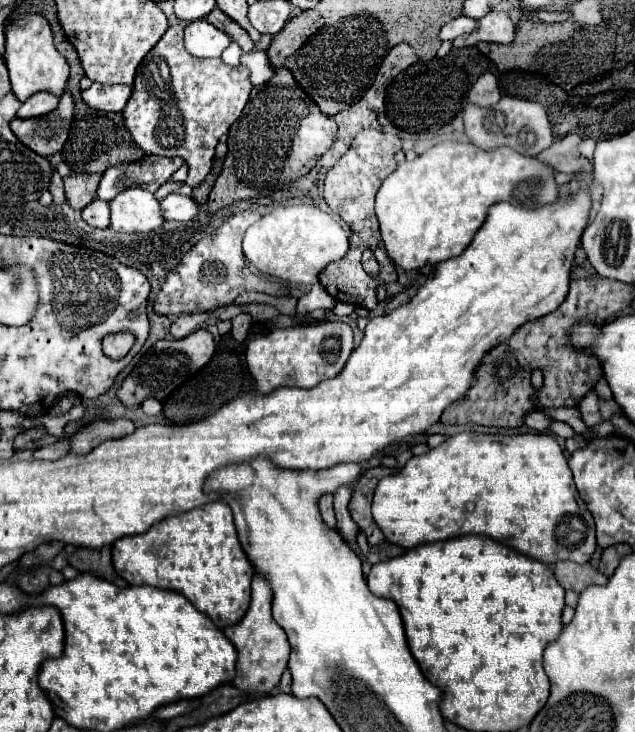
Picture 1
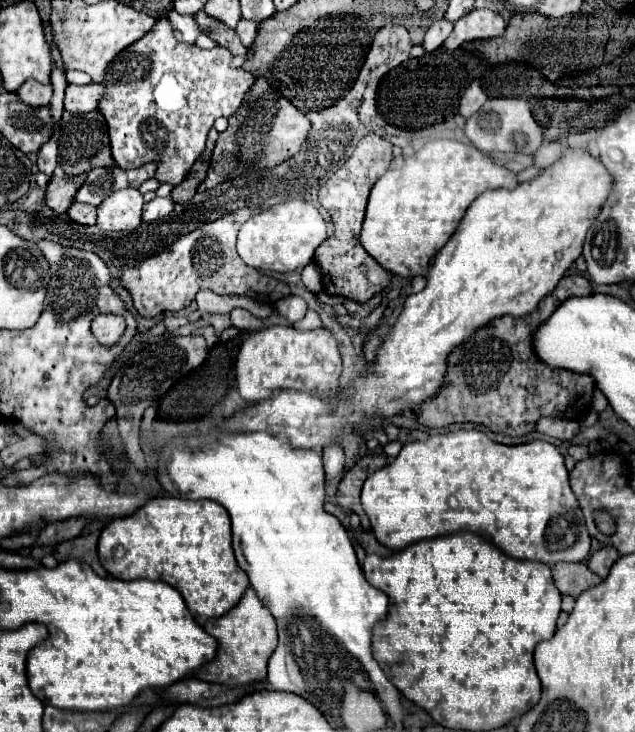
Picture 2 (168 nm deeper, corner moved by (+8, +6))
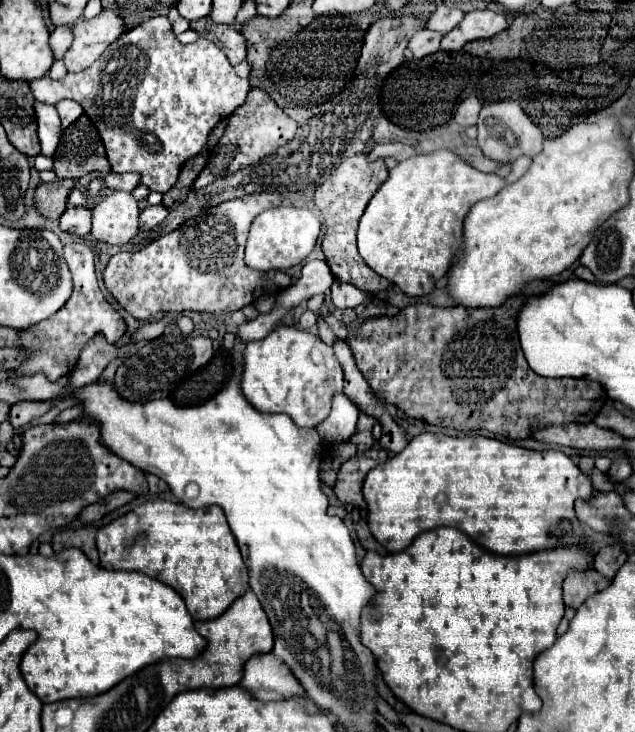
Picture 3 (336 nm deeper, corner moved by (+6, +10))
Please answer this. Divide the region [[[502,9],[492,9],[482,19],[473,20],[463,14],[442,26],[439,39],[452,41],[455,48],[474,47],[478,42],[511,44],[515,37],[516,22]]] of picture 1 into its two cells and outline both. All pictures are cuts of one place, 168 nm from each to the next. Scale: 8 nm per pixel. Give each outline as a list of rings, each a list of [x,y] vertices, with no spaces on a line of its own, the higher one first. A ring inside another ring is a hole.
[[[492,9],[482,19],[478,19],[477,28],[470,35],[459,36],[452,41],[455,48],[474,47],[478,42],[511,44],[515,37],[516,22],[508,18],[502,9]]]
[[[463,14],[457,15],[453,20],[447,22],[442,26],[439,32],[439,39],[444,42],[445,40],[453,41],[459,36],[470,35],[475,28],[477,28],[477,20],[470,19],[469,16]]]

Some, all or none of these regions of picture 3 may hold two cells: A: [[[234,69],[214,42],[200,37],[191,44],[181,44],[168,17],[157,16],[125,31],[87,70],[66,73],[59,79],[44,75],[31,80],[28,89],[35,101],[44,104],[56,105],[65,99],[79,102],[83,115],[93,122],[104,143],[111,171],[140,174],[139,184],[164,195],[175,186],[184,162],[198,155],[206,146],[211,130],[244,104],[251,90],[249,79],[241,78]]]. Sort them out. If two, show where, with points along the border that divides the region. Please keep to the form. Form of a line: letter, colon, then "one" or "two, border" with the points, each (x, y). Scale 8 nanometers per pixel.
A: one

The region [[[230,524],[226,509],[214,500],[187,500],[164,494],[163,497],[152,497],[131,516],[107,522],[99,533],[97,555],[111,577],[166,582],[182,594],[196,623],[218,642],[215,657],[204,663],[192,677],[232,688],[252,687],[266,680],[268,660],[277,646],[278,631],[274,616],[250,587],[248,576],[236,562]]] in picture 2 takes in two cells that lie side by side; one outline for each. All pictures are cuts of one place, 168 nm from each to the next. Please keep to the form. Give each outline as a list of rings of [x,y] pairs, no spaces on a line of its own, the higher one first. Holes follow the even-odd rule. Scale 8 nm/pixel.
[[[164,494],[163,497],[152,497],[131,516],[107,522],[99,533],[97,555],[111,577],[120,580],[148,579],[173,586],[182,594],[196,623],[204,627],[210,619],[218,618],[237,606],[249,586],[249,578],[238,566],[232,551],[230,524],[226,509],[214,500],[187,500]]]
[[[248,586],[237,606],[204,624],[207,634],[218,642],[218,650],[210,662],[204,663],[192,676],[198,680],[228,687],[252,687],[267,677],[268,660],[277,646],[277,624],[267,606]]]

